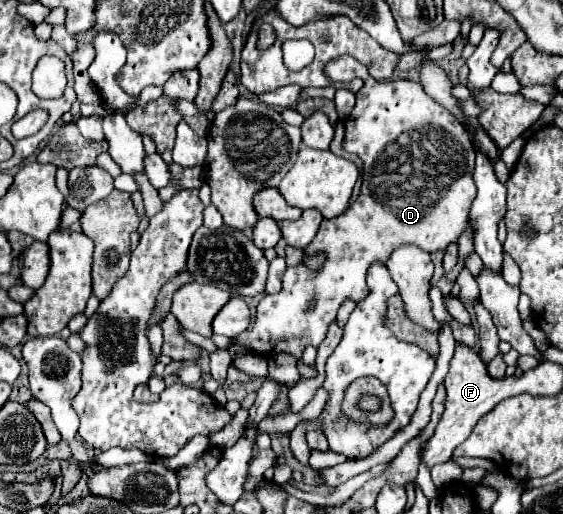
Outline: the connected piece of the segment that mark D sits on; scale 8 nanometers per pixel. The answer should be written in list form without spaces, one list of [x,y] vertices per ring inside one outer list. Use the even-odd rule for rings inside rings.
[[[369,78],[357,92],[357,104],[351,116],[345,120],[343,148],[363,160],[361,194],[341,216],[323,220],[323,226],[319,228],[311,246],[305,248],[305,254],[319,250],[327,254],[323,268],[315,274],[305,266],[287,268],[283,276],[283,290],[279,294],[267,294],[257,306],[253,328],[241,332],[235,338],[237,344],[247,346],[255,354],[275,356],[279,352],[289,352],[299,358],[305,346],[311,344],[317,348],[327,334],[327,326],[335,320],[341,302],[347,298],[359,302],[367,296],[369,290],[365,284],[365,272],[373,260],[385,262],[395,248],[405,244],[415,244],[427,252],[445,250],[447,244],[455,242],[467,226],[471,202],[475,200],[475,182],[471,178],[471,170],[475,168],[475,148],[459,120],[433,98],[429,98],[419,82],[379,82]],[[311,300],[315,300],[315,308],[313,312],[307,312]]]

